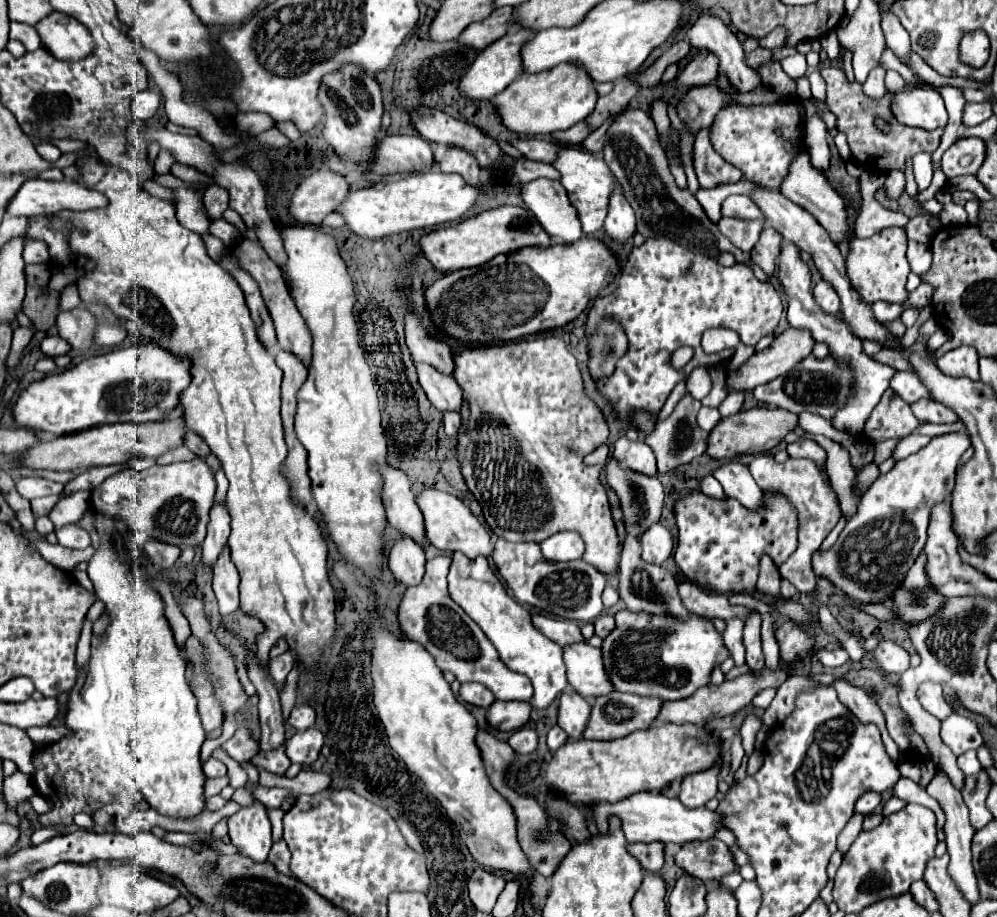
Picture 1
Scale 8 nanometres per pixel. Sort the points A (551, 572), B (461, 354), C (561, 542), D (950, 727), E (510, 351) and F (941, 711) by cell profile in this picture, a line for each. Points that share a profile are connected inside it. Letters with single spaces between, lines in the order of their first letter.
A
B E
C
D
F

